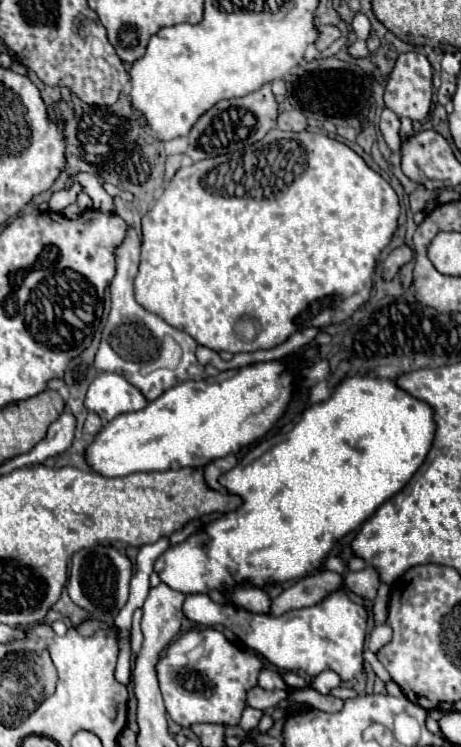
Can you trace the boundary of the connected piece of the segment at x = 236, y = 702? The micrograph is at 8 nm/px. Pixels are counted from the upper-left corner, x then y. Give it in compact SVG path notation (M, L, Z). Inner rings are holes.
M212 627L186 631L168 651L170 655L156 663L156 677L168 715L182 727L194 723L236 727L246 707L246 693L258 685L258 675L266 669L262 659L252 651L238 649L222 631Z

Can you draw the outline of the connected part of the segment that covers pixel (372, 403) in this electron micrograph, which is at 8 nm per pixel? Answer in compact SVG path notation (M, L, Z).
M352 375L346 377L332 393L332 397L328 401L316 403L312 407L306 409L306 415L302 415L302 419L296 423L296 427L292 431L288 431L284 437L270 437L260 441L256 447L252 447L234 469L230 469L228 473L224 473L220 477L220 483L226 485L226 489L230 493L236 493L244 499L242 507L232 511L228 517L222 517L214 523L208 525L208 529L204 529L202 533L196 533L192 537L188 537L184 543L170 547L168 551L164 551L156 565L154 571L160 575L160 579L182 593L208 593L210 589L222 589L222 587L232 587L238 583L250 583L256 587L264 587L266 583L284 583L284 581L296 581L302 579L306 575L310 575L314 569L318 569L318 565L322 563L324 557L328 557L328 553L340 543L340 539L348 533L352 533L354 529L358 529L366 519L370 519L376 509L388 501L390 497L394 497L410 479L412 475L420 469L420 465L424 463L432 443L434 443L434 433L436 433L436 425L434 425L434 409L430 409L430 405L426 405L426 401L418 401L416 397L410 397L410 393L406 393L402 387L398 387L398 383L394 379L384 379L384 377L368 377L368 375Z

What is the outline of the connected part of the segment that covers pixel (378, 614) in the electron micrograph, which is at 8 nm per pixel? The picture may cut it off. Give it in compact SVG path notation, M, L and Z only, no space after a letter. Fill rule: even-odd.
M381 583L372 608L375 625L380 625L386 621L389 598L390 587L384 583Z

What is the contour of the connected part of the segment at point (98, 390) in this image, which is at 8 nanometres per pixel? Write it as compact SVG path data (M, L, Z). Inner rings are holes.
M100 373L86 393L86 409L100 415L104 421L112 421L122 409L144 409L146 397L138 387L128 383L118 373Z

